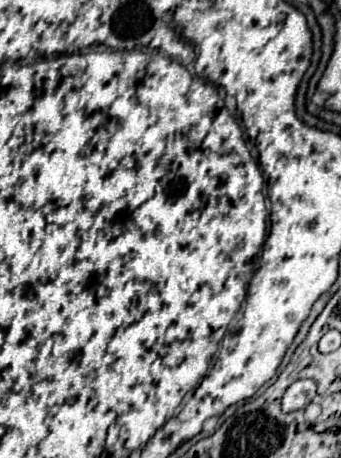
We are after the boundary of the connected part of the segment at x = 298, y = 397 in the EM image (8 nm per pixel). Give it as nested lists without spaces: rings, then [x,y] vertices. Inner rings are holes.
[[[286,390],[286,394],[282,396],[282,410],[294,412],[294,410],[306,408],[314,398],[314,394],[316,390]]]

